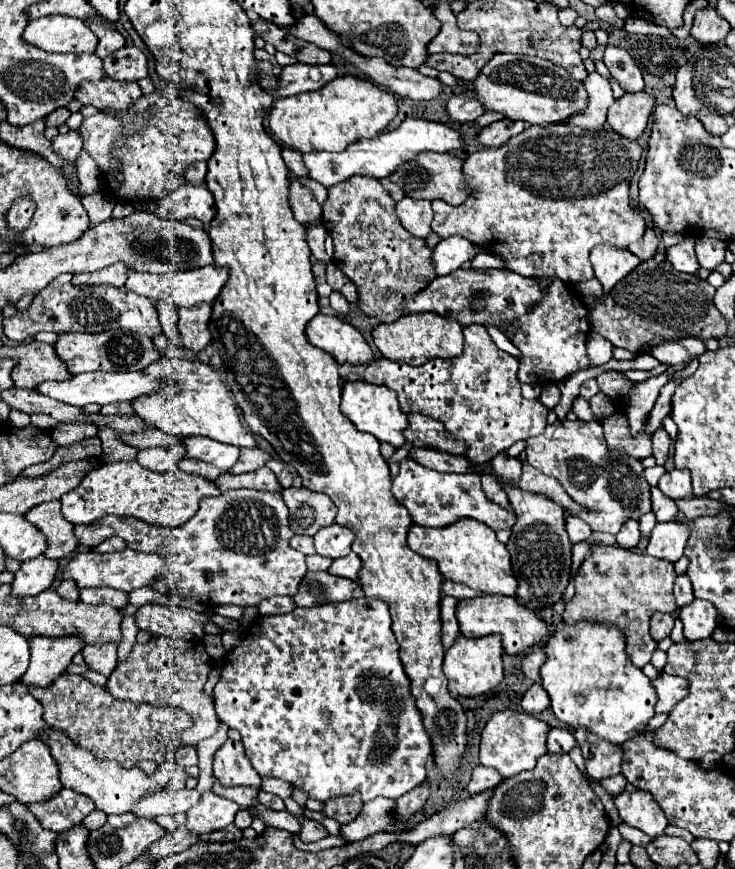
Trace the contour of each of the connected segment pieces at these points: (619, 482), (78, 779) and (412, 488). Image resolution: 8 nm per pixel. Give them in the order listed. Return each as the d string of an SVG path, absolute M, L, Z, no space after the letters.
M563 420L563 422L555 422L549 424L539 436L527 438L527 462L531 466L535 466L537 470L541 470L547 476L553 476L555 480L561 482L561 486L569 492L569 496L585 506L589 512L581 512L579 518L585 520L591 530L595 532L609 532L609 534L617 534L617 530L621 528L621 524L625 522L625 518L639 518L641 514L651 510L651 494L649 494L649 484L643 478L643 466L639 460L629 458L627 456L627 464L619 462L619 456L609 454L607 446L605 446L605 436L603 436L603 426L599 422L583 422L583 420Z
M53 728L53 734L57 734L57 738L51 738L49 744L51 746L51 756L57 760L59 770L61 770L61 782L65 788L71 788L79 794L89 796L97 810L103 810L105 814L127 814L133 812L135 804L141 798L147 798L159 790L163 790L167 786L169 780L185 780L185 772L179 764L175 762L161 762L157 766L157 770L153 774L145 774L141 768L123 768L113 760L97 760L93 754L89 754L87 750L77 748L77 744L73 744L71 738L67 738L63 732L57 732Z
M411 458L401 460L399 466L401 466L401 470L399 470L397 478L393 480L393 494L395 494L397 502L409 510L409 516L417 524L429 526L429 528L439 528L439 526L453 524L461 516L467 516L467 518L475 518L475 520L487 524L495 532L507 530L513 526L515 514L505 510L503 506L491 502L485 496L479 474L475 474L475 472L467 472L467 474L435 472L435 470L419 466Z

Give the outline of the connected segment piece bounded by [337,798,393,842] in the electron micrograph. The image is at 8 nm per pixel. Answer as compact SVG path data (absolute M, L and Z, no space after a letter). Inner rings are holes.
M389 798L369 800L363 804L359 816L353 822L341 826L337 836L345 842L357 842L375 832L381 832L389 824L389 810L393 810L393 800Z

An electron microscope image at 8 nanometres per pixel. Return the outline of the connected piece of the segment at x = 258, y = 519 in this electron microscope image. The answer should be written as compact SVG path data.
M231 490L213 498L203 498L197 514L183 526L163 528L149 526L147 522L135 518L103 518L101 522L89 526L75 526L75 536L81 546L97 546L103 538L119 536L127 542L129 548L139 552L153 552L167 558L167 574L163 574L149 588L167 594L167 596L185 596L199 598L207 608L215 608L221 604L235 604L241 608L257 606L265 598L273 596L293 596L299 580L305 576L305 556L289 548L289 540L293 536L289 528L289 512L279 492L257 492L257 490Z

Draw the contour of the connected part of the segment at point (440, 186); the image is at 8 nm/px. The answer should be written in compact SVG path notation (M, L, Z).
M421 152L415 160L403 162L391 176L389 180L395 182L405 196L411 198L425 198L425 200L443 200L447 204L461 204L467 198L467 186L463 182L463 160L459 156L453 156L449 152L439 154L439 152Z

